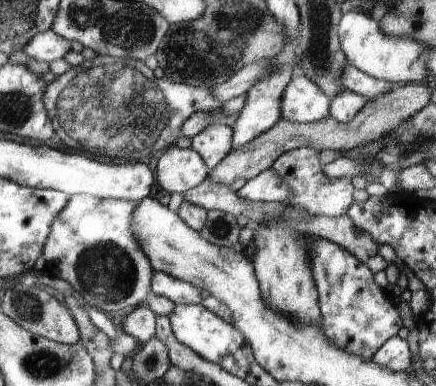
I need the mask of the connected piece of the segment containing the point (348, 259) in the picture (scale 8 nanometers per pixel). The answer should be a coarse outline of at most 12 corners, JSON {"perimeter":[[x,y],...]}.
{"perimeter":[[309,245],[322,327],[371,359],[402,325],[361,259]]}

